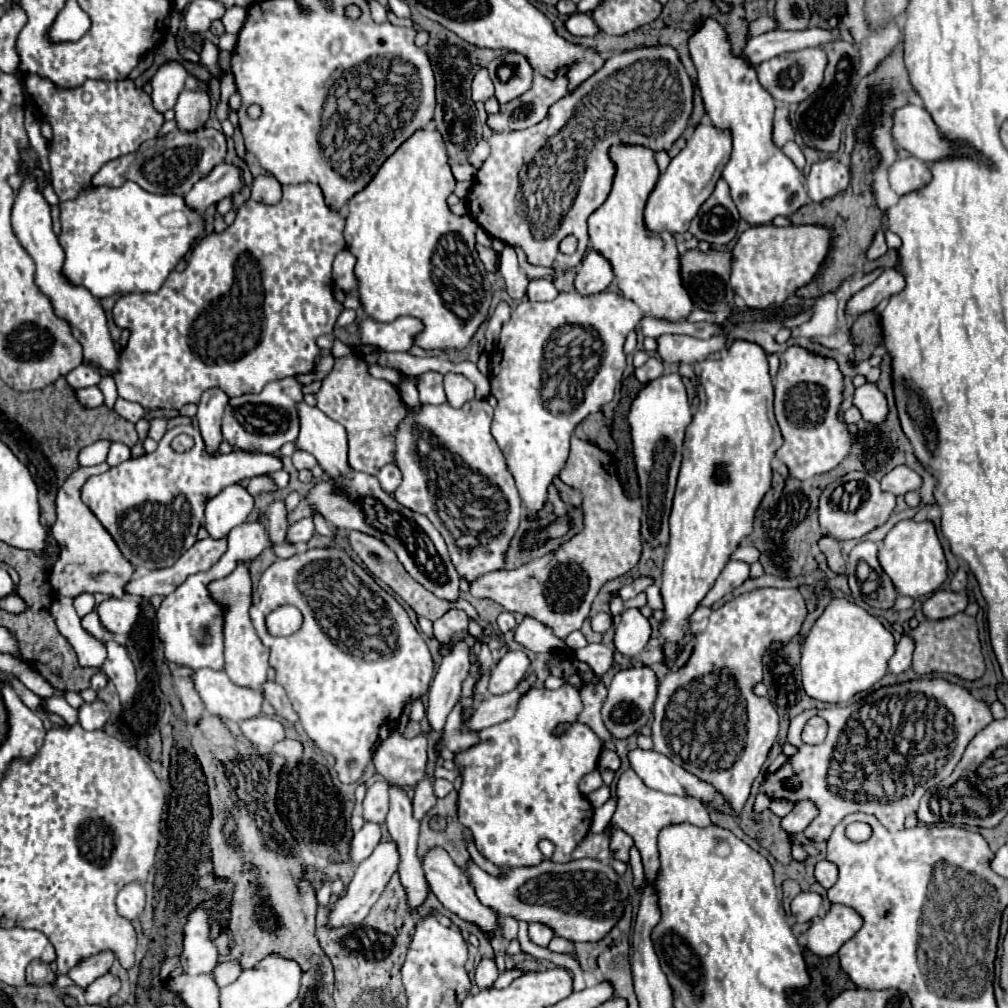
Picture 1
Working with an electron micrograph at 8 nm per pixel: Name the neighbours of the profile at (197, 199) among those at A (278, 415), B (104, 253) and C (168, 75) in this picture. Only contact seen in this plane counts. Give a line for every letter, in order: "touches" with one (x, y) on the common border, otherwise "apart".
A: apart
B: touches (190, 208)
C: apart

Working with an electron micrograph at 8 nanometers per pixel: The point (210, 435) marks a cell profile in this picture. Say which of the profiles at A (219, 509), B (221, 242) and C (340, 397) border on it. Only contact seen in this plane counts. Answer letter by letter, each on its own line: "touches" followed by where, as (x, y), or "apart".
A: apart
B: touches (213, 388)
C: apart

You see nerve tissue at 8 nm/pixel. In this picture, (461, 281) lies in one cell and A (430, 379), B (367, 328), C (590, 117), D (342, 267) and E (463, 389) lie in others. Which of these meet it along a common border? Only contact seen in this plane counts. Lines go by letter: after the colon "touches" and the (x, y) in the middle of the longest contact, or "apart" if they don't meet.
A: apart
B: touches (401, 317)
C: touches (473, 220)
D: touches (354, 267)
E: apart

